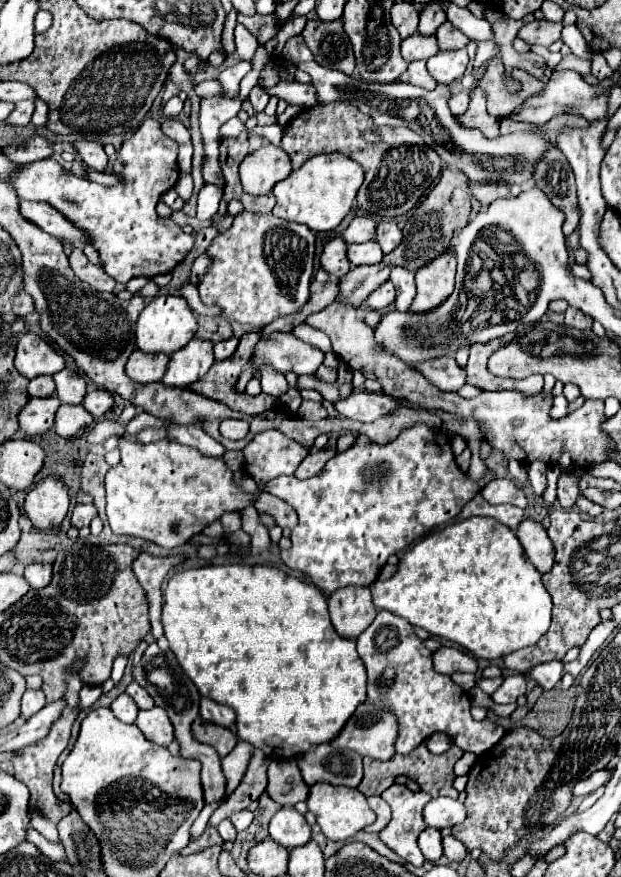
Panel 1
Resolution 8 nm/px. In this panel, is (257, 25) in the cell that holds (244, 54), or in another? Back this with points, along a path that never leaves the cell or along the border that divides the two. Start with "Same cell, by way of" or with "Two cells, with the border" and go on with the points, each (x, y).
Two cells, with the border (236, 21), (244, 24), (245, 28), (257, 38), (260, 45)

